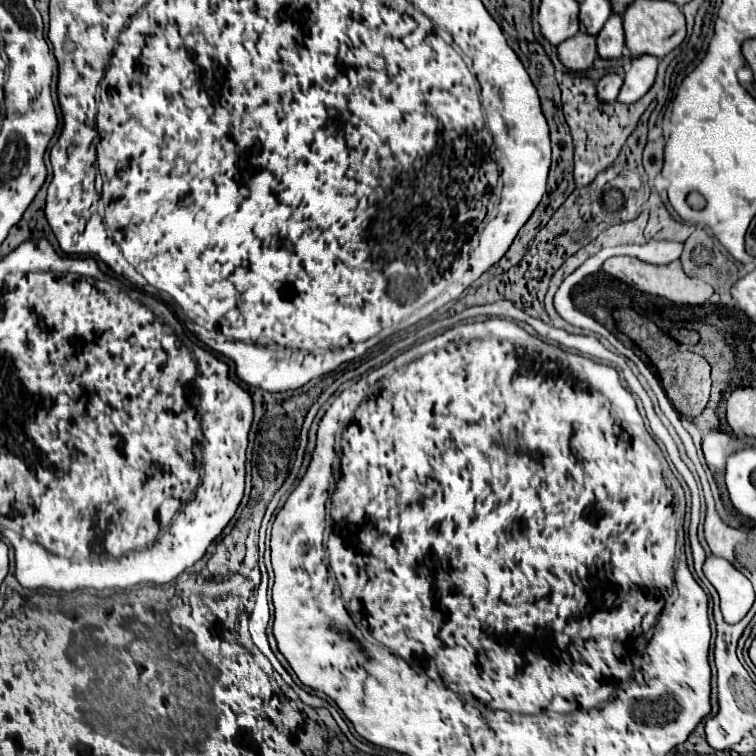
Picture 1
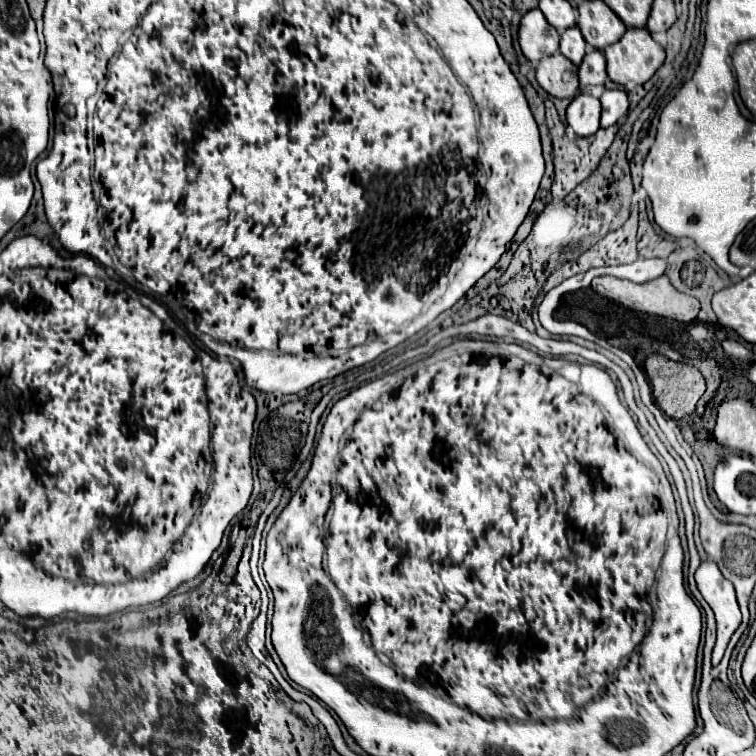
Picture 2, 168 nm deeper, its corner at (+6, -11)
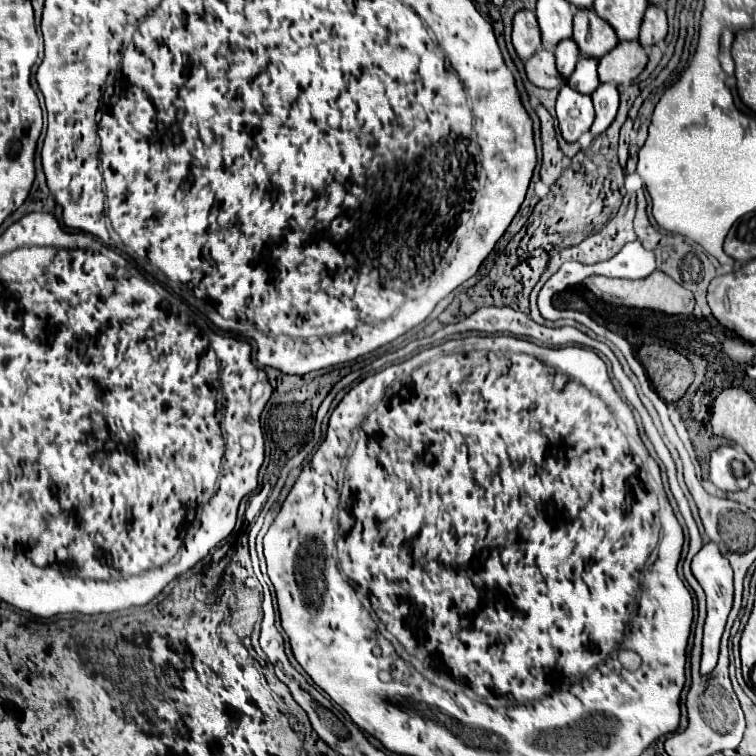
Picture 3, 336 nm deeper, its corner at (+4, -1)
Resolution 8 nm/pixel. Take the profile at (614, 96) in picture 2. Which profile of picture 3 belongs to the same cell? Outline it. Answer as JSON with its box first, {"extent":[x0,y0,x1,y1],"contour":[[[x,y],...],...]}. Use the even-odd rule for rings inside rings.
{"extent":[591,82,619,136],"contour":[[[605,82],[591,94],[591,98],[595,104],[595,122],[591,126],[591,136],[597,136],[607,130],[609,124],[615,120],[619,108],[619,92],[613,82]]]}

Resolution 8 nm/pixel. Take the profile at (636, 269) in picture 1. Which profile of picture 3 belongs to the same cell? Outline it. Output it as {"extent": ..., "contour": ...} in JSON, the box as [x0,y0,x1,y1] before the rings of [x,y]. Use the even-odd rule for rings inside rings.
{"extent":[583,270,695,314],"contour":[[[655,270],[647,278],[641,280],[623,280],[623,278],[607,278],[607,276],[589,276],[583,282],[595,296],[599,296],[605,302],[617,304],[617,306],[633,306],[633,308],[649,308],[649,310],[661,310],[665,314],[691,314],[695,308],[695,298],[691,290],[679,286],[675,280],[671,280],[661,270]]]}

